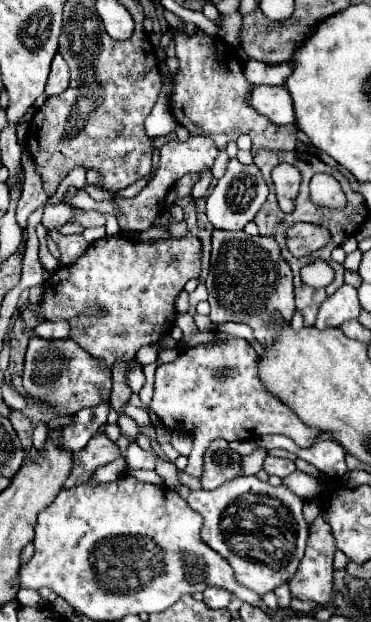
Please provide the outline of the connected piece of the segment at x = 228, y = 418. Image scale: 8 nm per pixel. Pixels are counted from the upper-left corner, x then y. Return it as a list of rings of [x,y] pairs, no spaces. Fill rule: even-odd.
[[[237,338],[215,346],[195,346],[181,352],[173,362],[157,368],[155,394],[149,408],[167,428],[193,434],[193,452],[185,468],[189,476],[201,476],[203,452],[217,438],[231,442],[257,440],[263,434],[283,434],[299,448],[309,448],[323,434],[319,428],[303,424],[293,410],[267,392],[263,382],[257,378],[257,360],[255,348]]]

